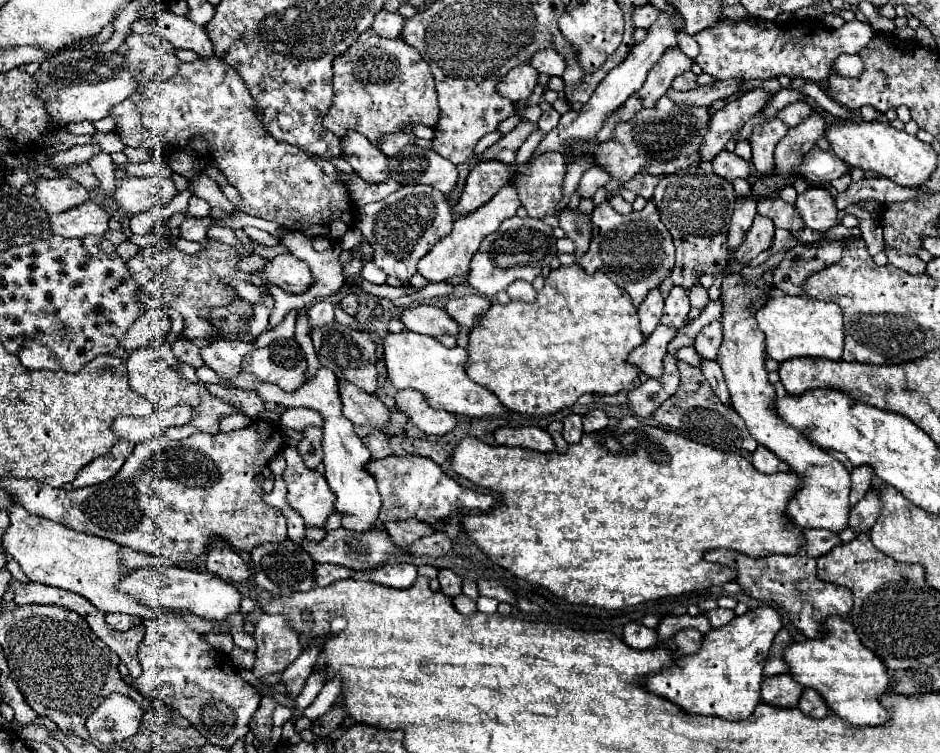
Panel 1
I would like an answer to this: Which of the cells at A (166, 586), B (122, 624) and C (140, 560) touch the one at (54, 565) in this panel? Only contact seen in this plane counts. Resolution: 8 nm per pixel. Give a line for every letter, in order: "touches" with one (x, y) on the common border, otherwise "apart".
A: touches (132, 595)
B: touches (126, 613)
C: touches (122, 562)

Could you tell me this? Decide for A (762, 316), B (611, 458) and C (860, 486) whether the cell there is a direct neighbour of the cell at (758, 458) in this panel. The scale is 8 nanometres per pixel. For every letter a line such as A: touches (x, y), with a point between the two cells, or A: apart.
A: apart
B: touches (767, 473)
C: apart

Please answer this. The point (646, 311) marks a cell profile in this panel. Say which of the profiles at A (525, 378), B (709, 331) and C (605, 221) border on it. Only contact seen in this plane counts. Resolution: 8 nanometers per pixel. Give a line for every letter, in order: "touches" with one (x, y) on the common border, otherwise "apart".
A: touches (638, 322)
B: apart
C: touches (647, 294)

